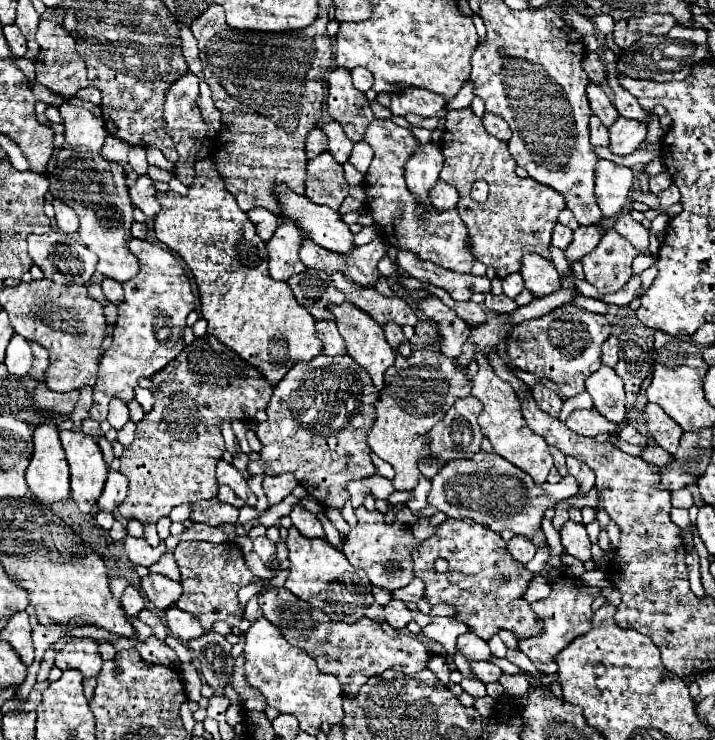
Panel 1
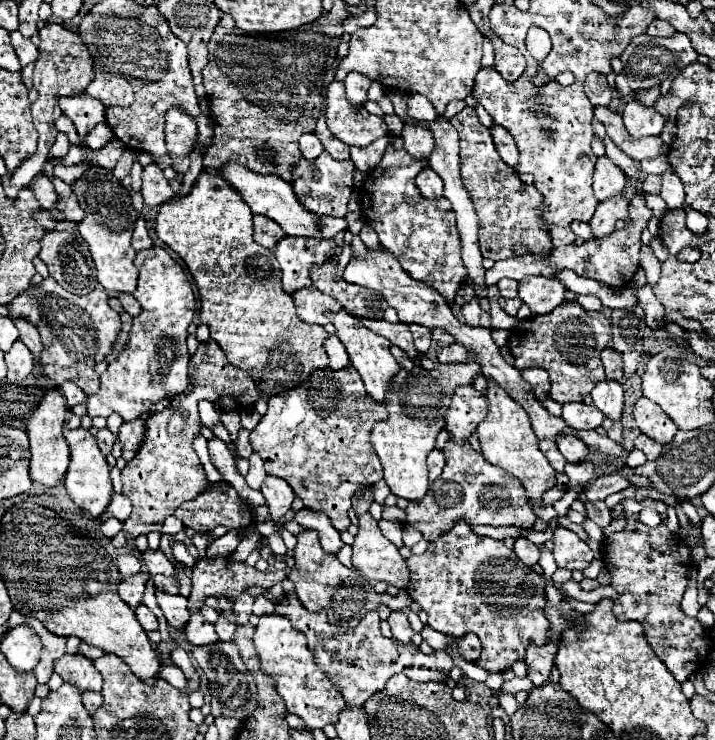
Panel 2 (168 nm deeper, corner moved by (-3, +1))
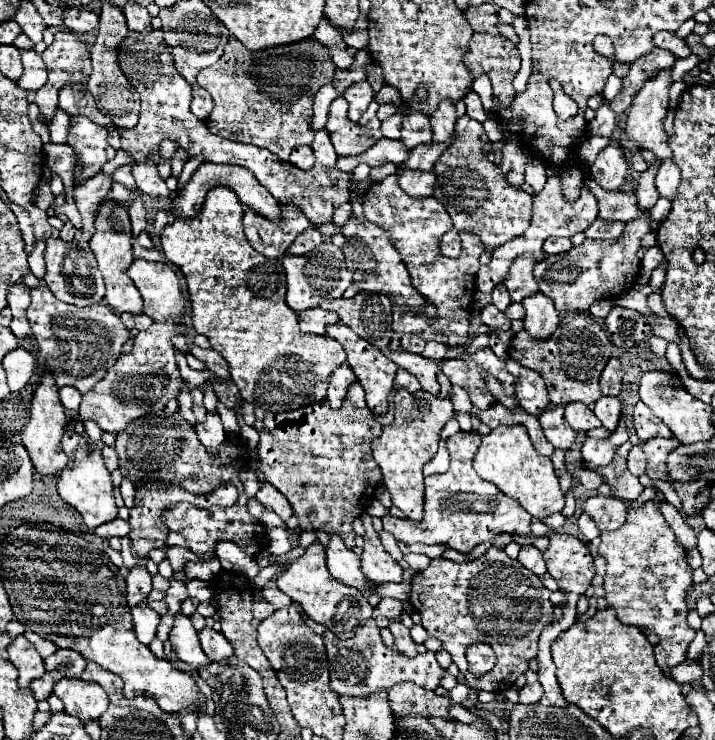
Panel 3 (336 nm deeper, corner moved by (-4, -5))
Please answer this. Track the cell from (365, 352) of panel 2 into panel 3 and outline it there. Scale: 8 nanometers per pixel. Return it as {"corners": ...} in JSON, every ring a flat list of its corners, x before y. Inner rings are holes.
{"corners":[[336,323,336,325,330,325,326,329,328,329,326,333,344,347,344,351,348,355,348,365,356,373,360,385,364,387,364,391,366,391,366,403,372,409,372,413,374,415,384,415,388,411,388,399,386,397,388,397,390,389,394,387,394,377,396,377,398,367,386,355,382,355,382,351,378,347,374,347,368,341,360,339,348,325]]}

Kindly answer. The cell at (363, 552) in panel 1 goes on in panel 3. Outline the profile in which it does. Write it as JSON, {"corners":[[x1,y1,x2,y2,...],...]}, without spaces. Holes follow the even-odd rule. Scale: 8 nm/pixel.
{"corners":[[362,515,360,519,366,529,364,553,362,553,364,575,376,583,400,583,402,581,402,567,390,557,390,553,380,543,380,537,372,525,372,517]]}

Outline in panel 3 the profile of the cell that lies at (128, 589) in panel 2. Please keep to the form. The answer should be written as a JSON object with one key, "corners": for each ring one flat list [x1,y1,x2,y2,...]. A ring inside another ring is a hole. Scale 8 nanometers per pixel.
{"corners":[[132,567,128,577,126,577,126,599,130,607,136,607,140,601,144,601,148,597,148,593,152,591,152,583,150,583,150,573,146,571,146,567]]}

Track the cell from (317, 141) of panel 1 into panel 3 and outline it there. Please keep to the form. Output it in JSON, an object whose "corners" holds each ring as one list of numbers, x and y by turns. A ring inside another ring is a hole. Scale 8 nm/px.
{"corners":[[298,145,298,147,294,147,294,151,290,155,290,163,294,167,300,167,302,171,310,171,314,165,314,153,310,151,308,145]]}

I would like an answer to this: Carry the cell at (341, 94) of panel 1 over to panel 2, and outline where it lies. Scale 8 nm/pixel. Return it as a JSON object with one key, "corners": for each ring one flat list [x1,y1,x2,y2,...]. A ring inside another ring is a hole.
{"corners":[[333,81,327,87,325,117,331,133,351,147,367,147,375,139,389,135,389,129,381,117,371,115,363,105,353,105,345,97,345,87,341,81]]}

